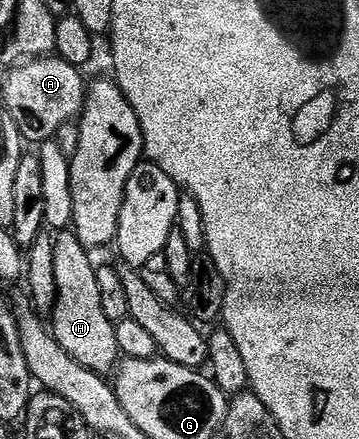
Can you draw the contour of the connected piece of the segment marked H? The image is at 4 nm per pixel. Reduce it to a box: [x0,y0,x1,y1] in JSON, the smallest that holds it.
[53,232,121,376]

